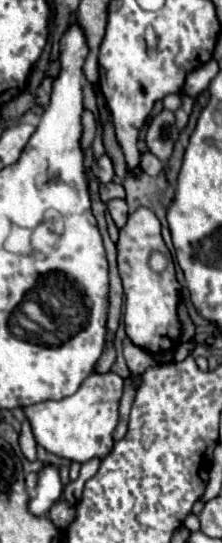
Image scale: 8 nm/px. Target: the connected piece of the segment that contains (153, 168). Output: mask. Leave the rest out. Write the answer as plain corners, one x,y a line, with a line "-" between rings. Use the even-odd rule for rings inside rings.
143,152
141,154
141,170
147,172
149,176
157,176
163,170
163,162
157,156
153,156
151,152

